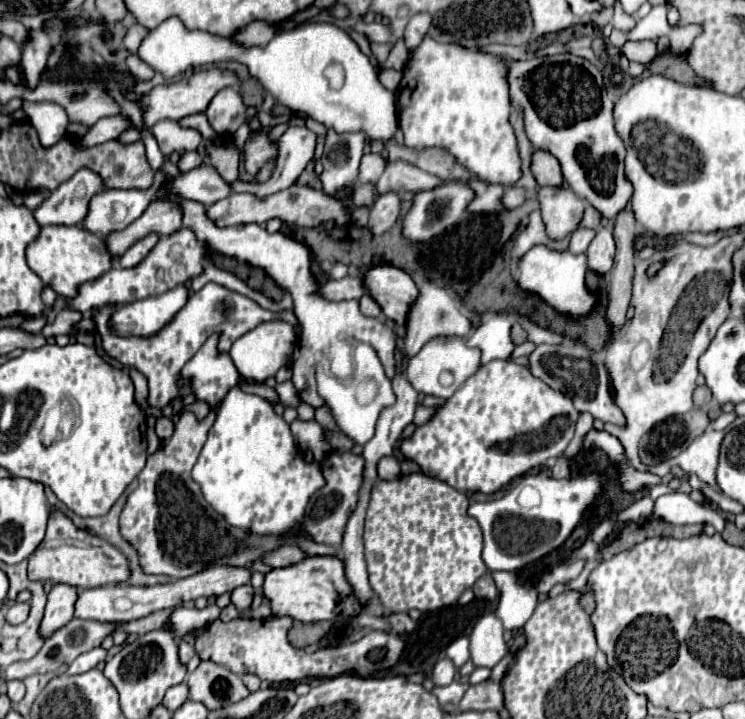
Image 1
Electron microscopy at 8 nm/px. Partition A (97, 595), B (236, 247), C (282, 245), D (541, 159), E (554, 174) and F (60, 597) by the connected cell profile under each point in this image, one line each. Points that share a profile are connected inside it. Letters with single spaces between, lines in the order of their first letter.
A
B C
D E
F

